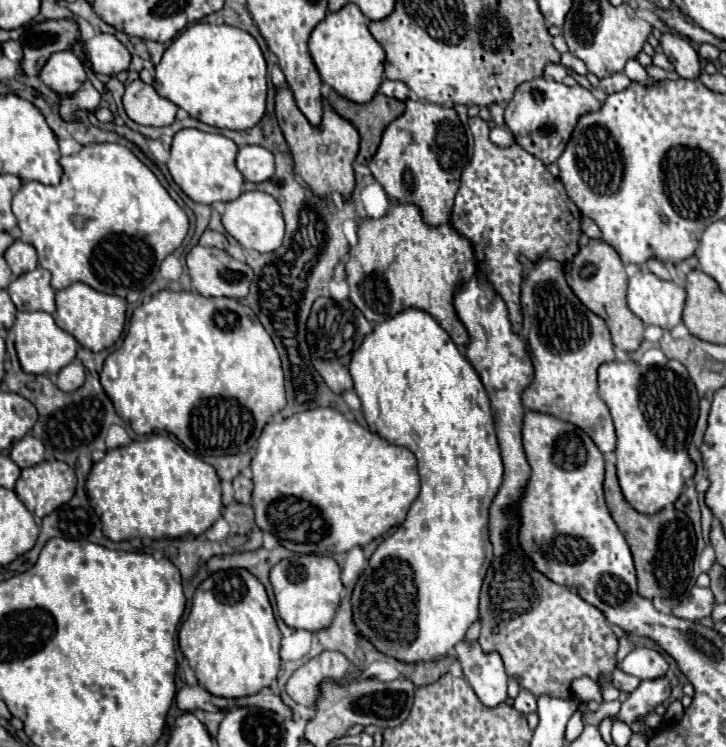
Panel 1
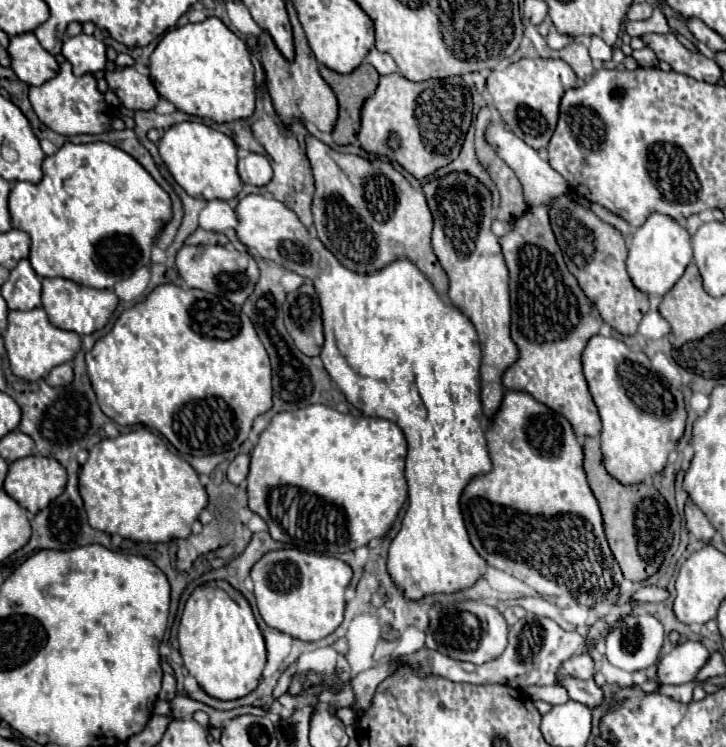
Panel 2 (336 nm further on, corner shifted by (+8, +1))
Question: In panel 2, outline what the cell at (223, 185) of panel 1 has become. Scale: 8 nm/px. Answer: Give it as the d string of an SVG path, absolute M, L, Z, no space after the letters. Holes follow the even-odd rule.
M180 122L180 124L174 124L170 126L164 136L160 138L158 142L158 150L160 150L160 156L164 160L164 164L168 166L170 174L174 176L174 180L194 198L204 198L204 200L214 200L214 198L220 198L220 200L230 200L230 198L236 198L242 190L242 180L236 172L236 162L238 162L238 148L234 144L234 140L202 122Z

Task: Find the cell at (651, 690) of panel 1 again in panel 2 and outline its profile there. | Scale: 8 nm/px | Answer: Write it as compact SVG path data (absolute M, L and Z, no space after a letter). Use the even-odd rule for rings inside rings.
M682 642L674 646L670 654L660 660L658 666L658 682L660 684L686 684L694 682L698 670L710 658L708 650L702 642Z

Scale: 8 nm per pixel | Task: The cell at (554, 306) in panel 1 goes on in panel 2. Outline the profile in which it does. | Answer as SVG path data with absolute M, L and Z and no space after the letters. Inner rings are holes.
M536 206L516 220L516 228L500 238L502 254L510 270L510 300L512 300L512 340L518 346L518 360L502 374L502 384L508 390L524 390L532 394L538 402L546 404L554 412L566 416L572 424L574 434L582 440L586 436L600 434L600 416L588 392L586 378L582 374L582 350L586 342L598 334L602 318L594 304L584 296L576 278L568 272L562 252L548 220L548 206Z

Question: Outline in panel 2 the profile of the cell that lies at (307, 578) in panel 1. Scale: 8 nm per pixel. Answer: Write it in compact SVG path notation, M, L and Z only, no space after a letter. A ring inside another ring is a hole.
M296 548L266 552L250 572L260 616L270 628L298 640L322 640L332 634L344 616L344 592L352 568L334 556L314 556Z

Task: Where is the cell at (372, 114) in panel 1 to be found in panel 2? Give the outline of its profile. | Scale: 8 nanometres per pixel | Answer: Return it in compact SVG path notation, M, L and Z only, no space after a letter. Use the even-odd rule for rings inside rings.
M362 62L350 74L338 74L324 64L320 66L320 76L328 82L338 98L338 120L332 128L332 138L336 144L352 144L360 128L360 108L368 96L376 90L380 74L372 64Z

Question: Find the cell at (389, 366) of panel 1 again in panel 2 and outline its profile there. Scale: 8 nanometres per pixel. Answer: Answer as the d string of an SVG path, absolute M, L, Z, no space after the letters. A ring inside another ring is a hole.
M248 194L246 198L240 200L238 208L238 238L242 244L246 244L248 248L252 248L256 254L260 254L262 258L266 260L274 260L276 264L304 276L304 278L310 278L312 284L314 284L314 290L320 298L320 306L322 306L322 326L324 326L324 344L322 344L322 352L320 352L320 358L324 362L324 368L326 372L330 374L330 378L338 384L338 388L344 392L346 400L352 404L352 406L360 406L360 410L366 414L366 416L378 416L378 418L386 418L390 422L396 422L404 436L408 434L406 442L408 442L408 456L406 456L406 480L408 480L408 510L404 514L404 520L402 520L402 528L398 532L398 536L392 540L392 546L390 546L390 554L388 554L388 570L390 570L390 576L392 580L404 590L406 598L410 600L416 600L424 594L436 594L436 592L456 592L456 590L462 590L462 588L468 588L472 586L482 570L486 568L484 560L480 560L480 556L476 556L476 550L472 548L470 540L468 540L468 534L466 534L466 528L464 528L464 520L460 516L460 492L464 490L464 484L468 484L468 480L472 480L474 476L478 474L486 474L492 470L492 464L490 464L490 458L488 458L488 448L486 448L486 436L484 436L484 428L486 428L486 418L484 418L484 412L482 412L482 402L480 402L480 365L481 365L481 346L478 342L478 334L476 334L476 328L474 324L470 322L470 318L460 310L456 308L452 302L448 302L448 298L440 296L434 286L430 284L430 280L408 260L408 258L398 258L390 264L386 264L384 268L380 270L374 270L374 272L368 272L368 274L360 274L360 272L354 272L354 270L348 270L344 268L338 258L316 238L312 236L306 226L298 220L298 216L282 202L274 200L274 198L264 198L260 194Z

